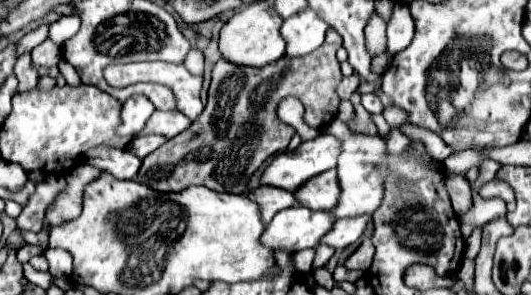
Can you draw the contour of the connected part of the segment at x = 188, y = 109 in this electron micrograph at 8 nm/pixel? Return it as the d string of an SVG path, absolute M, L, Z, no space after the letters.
M128 63L124 67L108 67L104 73L108 85L112 87L128 87L140 81L152 81L152 83L160 83L166 85L168 89L172 89L176 103L178 103L178 111L184 113L190 121L194 121L204 105L200 105L200 89L202 89L202 77L200 75L192 75L182 63Z

